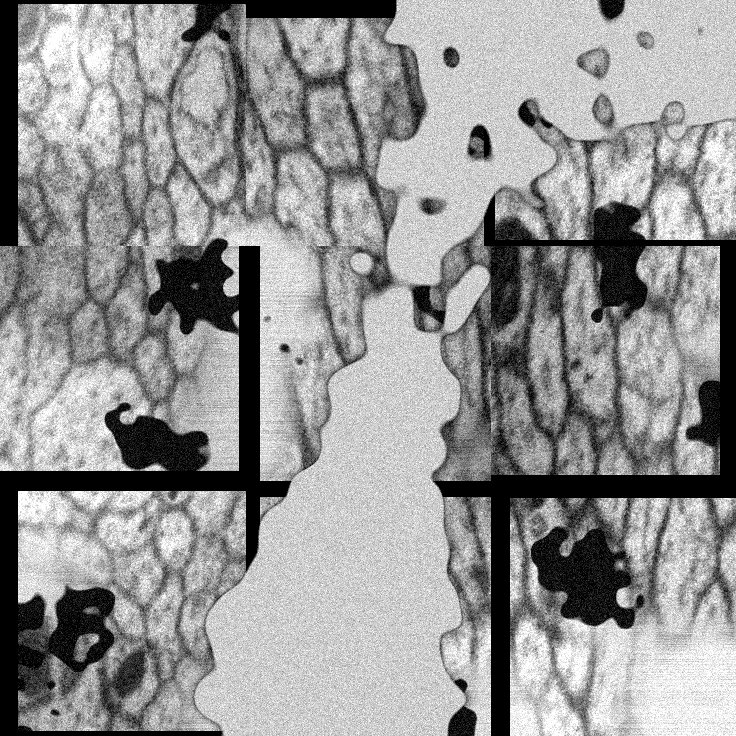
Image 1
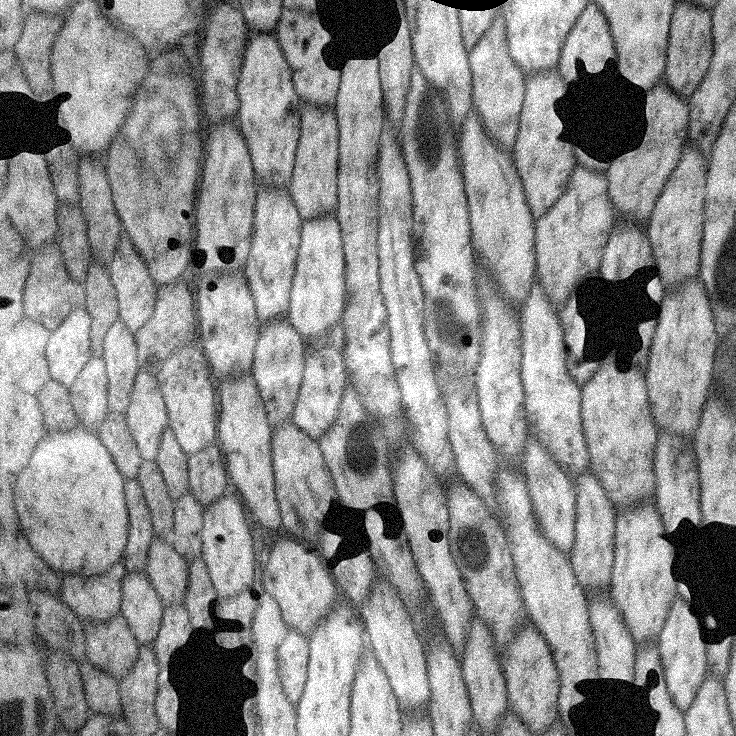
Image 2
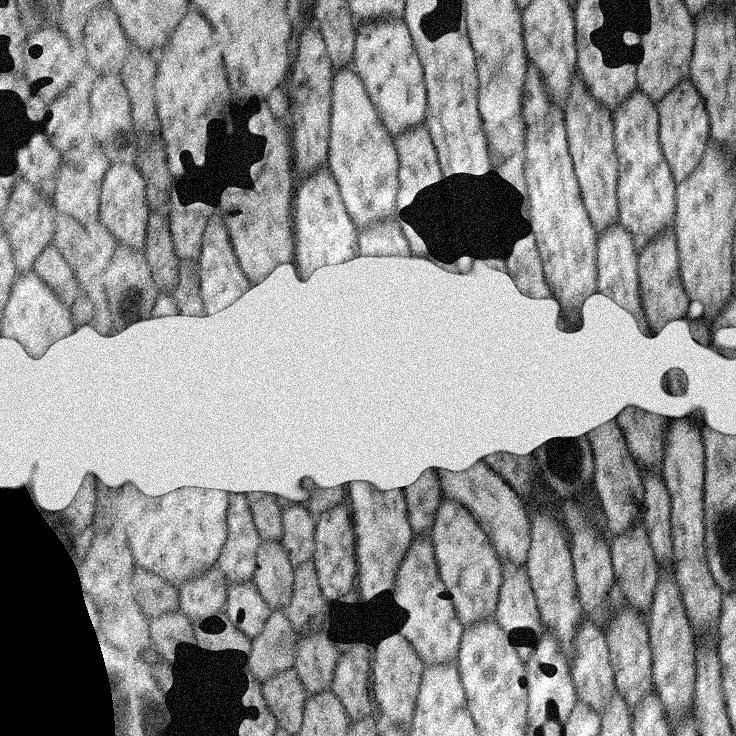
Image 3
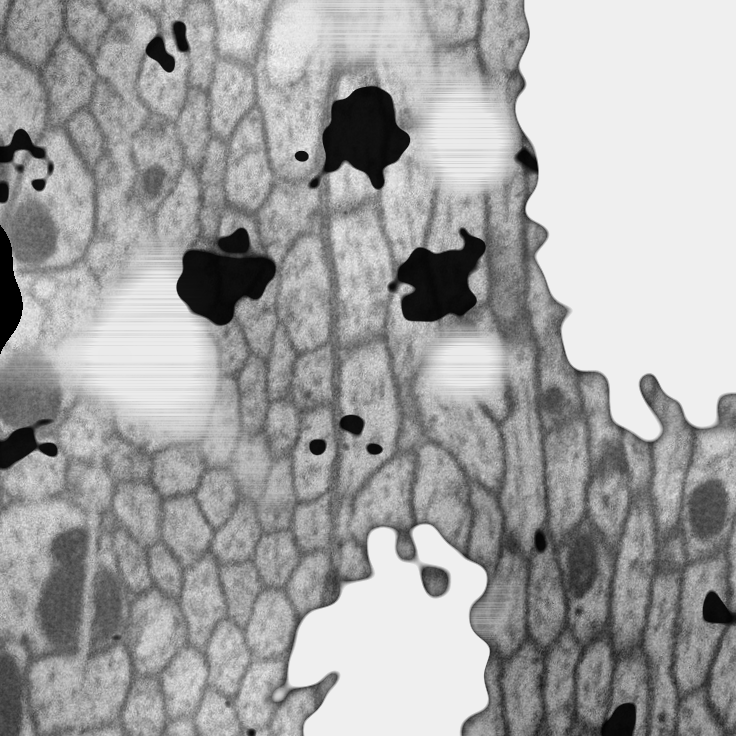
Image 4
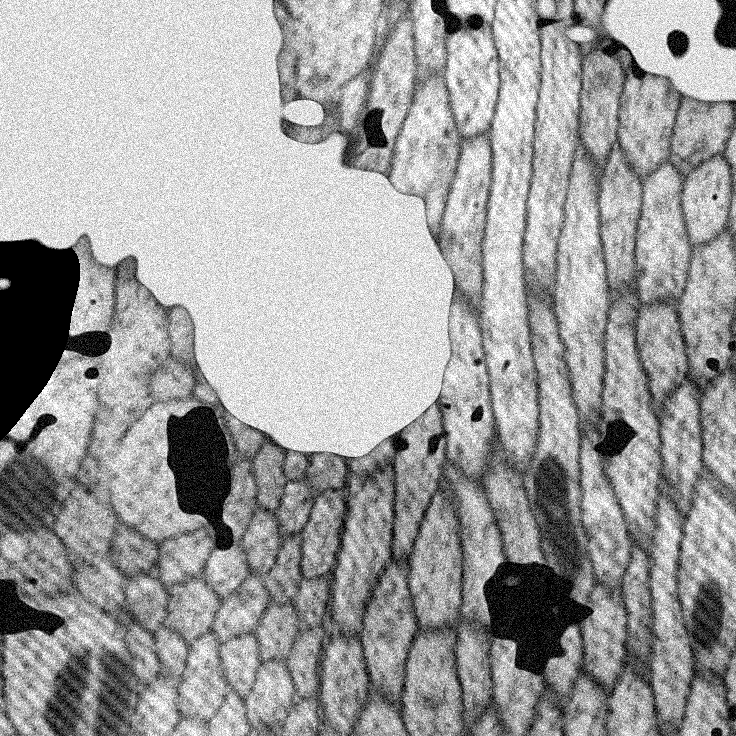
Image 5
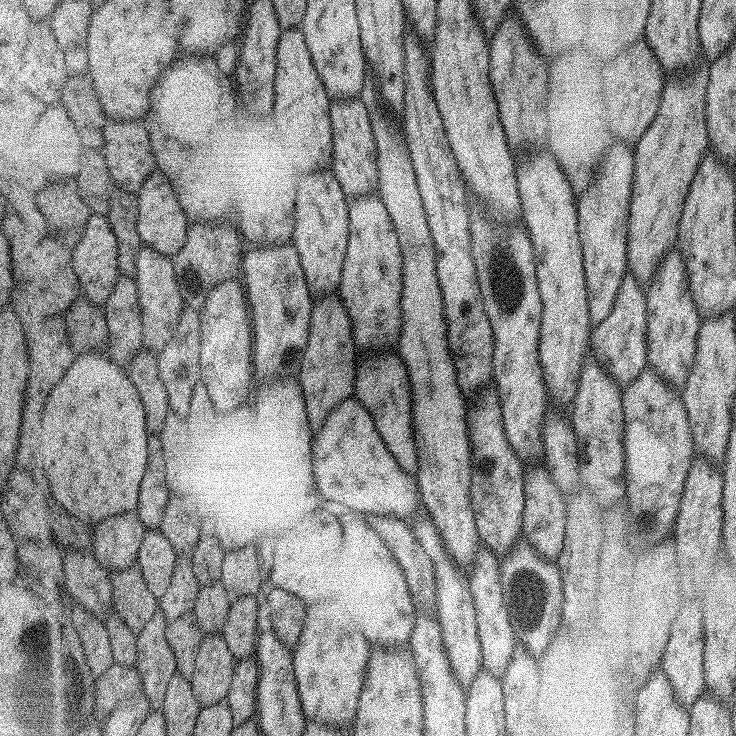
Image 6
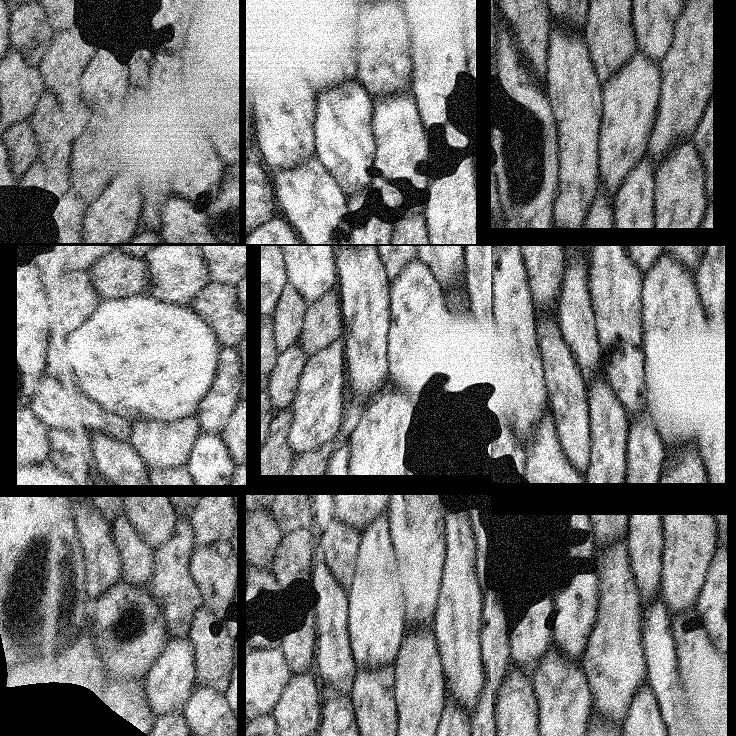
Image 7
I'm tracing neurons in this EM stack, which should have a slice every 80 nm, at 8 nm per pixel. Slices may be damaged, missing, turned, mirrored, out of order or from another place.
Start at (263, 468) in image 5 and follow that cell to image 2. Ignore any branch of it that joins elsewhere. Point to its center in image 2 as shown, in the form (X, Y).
(152, 481)

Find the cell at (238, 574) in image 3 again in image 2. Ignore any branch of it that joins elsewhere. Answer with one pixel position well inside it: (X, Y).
(142, 531)

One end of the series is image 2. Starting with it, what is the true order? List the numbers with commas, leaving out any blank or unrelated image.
2, 1, 7, 6, 4, 3, 5

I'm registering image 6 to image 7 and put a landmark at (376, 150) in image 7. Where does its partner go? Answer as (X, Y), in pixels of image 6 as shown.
(346, 232)

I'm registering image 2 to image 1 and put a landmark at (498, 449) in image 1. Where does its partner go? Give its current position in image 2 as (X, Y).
(467, 513)

